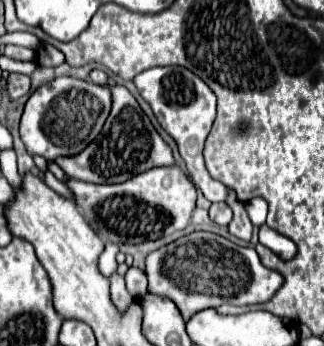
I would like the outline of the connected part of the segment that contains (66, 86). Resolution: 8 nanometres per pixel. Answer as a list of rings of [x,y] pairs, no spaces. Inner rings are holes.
[[[56,77],[54,81],[40,85],[26,101],[20,121],[22,141],[30,155],[42,155],[44,159],[76,155],[100,133],[110,107],[112,95],[108,87],[76,77]]]

